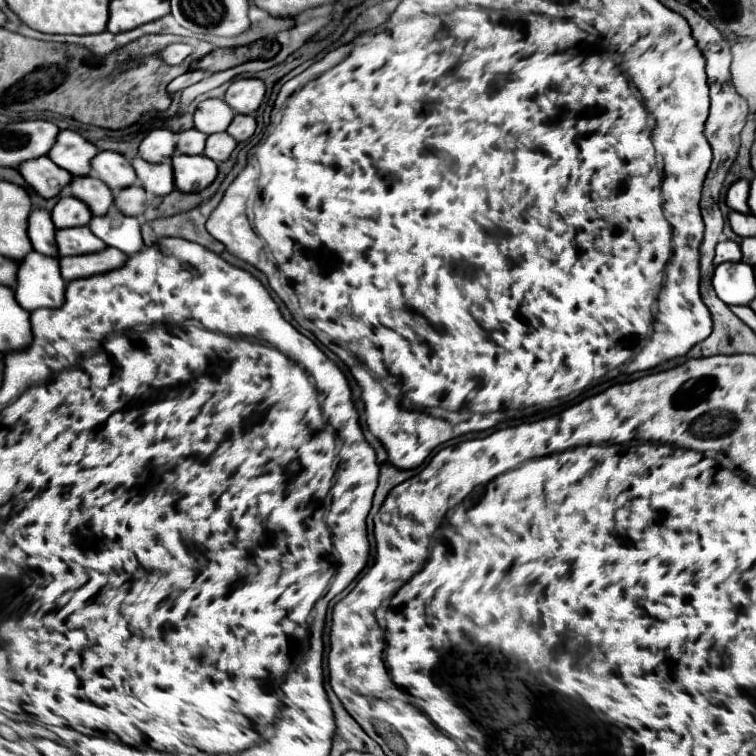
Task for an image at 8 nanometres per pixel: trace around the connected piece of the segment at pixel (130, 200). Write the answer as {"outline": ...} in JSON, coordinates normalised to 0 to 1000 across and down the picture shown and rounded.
{"outline":[[[176,245],[152,258],[152,274],[173,287],[187,287],[194,274],[194,253]]]}

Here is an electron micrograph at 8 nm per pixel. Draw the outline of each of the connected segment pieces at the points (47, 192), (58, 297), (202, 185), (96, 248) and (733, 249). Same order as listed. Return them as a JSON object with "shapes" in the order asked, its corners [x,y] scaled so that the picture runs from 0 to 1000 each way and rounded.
{"shapes":[[[[52,208],[46,213],[36,213],[25,221],[25,226],[33,234],[33,239],[60,263],[75,261],[99,237],[91,226],[73,218],[65,208]]],[[[41,332],[25,351],[22,358],[22,382],[20,382],[20,396],[33,411],[46,411],[54,406],[62,409],[78,409],[86,398],[86,372],[78,366],[78,345],[75,343],[62,343],[46,332]]],[[[229,205],[231,247],[239,255],[274,250],[290,231],[290,221],[271,205]]],[[[81,303],[75,306],[78,337],[118,337],[142,329],[142,324],[120,308],[120,303]]],[[[959,316],[959,319],[948,321],[943,348],[946,348],[946,351],[954,351],[954,348],[959,348],[959,345],[967,345],[967,348],[980,345],[980,329],[978,329],[978,324],[975,324],[972,319]]]]}

